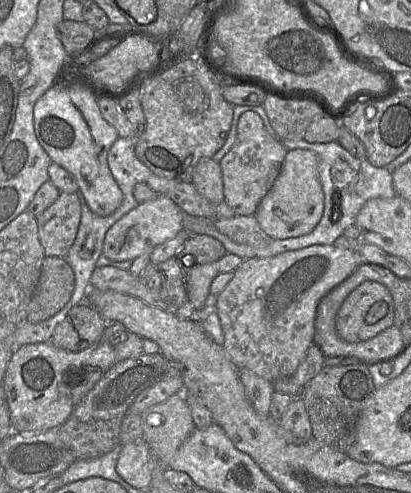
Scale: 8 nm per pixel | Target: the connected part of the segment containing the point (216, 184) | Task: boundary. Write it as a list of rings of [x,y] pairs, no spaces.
[[[212,158],[199,160],[191,184],[210,202],[217,205],[224,201],[222,170],[220,164]]]

